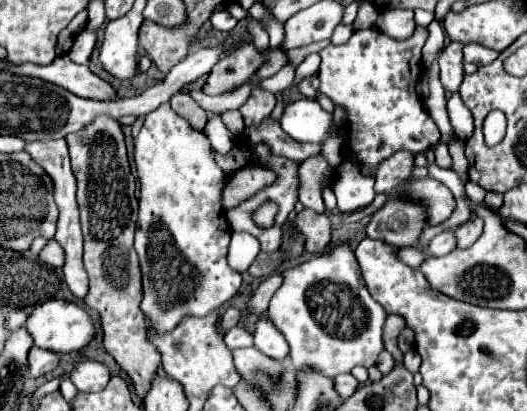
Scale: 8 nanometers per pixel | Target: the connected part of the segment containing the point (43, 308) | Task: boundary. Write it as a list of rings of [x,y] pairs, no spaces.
[[[49,299],[47,303],[39,305],[27,319],[27,329],[31,329],[35,345],[43,349],[51,349],[55,353],[79,351],[85,345],[89,345],[89,341],[95,335],[95,327],[87,309],[83,309],[79,303],[71,303],[65,299]]]

